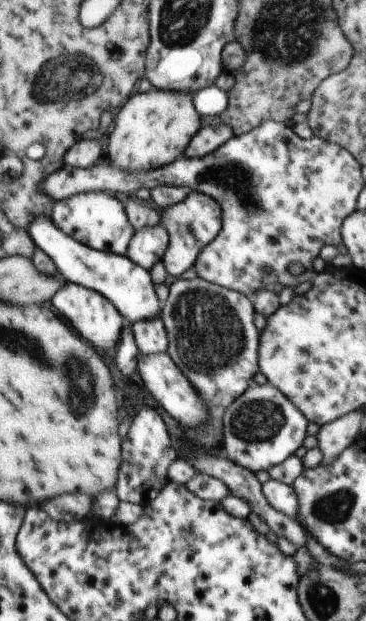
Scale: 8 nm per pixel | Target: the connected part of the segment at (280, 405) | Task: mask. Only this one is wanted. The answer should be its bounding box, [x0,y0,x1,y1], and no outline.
[223,384,309,473]

